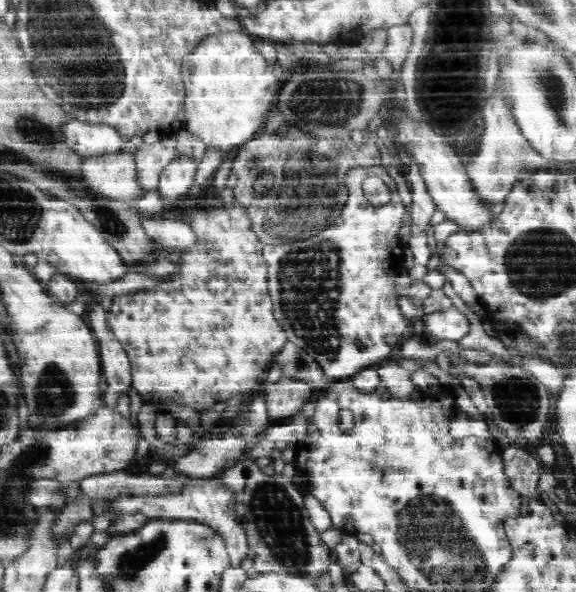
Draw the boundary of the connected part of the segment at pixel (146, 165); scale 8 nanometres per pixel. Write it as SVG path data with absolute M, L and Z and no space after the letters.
M173 136L160 137L153 144L143 143L134 154L137 180L145 191L156 190L160 173L171 161L181 156Z

